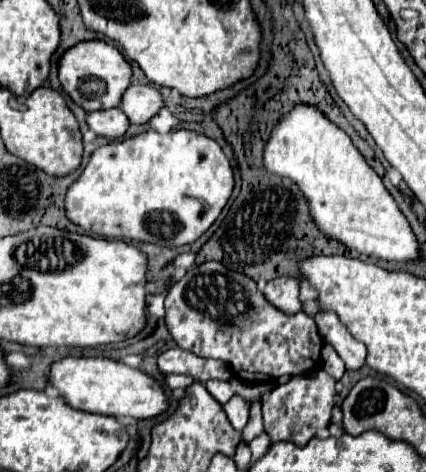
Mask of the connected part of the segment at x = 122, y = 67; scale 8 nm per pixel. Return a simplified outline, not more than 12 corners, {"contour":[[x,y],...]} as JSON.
{"contour":[[105,41],[59,61],[63,91],[85,111],[119,107],[131,63]]}

